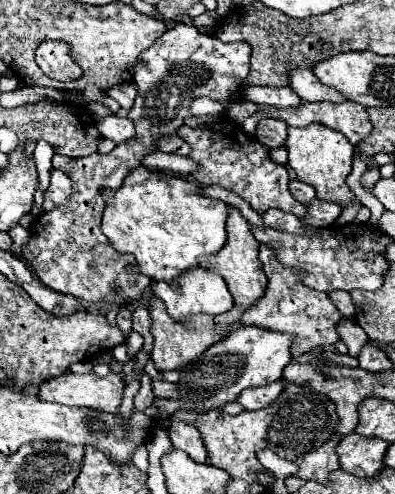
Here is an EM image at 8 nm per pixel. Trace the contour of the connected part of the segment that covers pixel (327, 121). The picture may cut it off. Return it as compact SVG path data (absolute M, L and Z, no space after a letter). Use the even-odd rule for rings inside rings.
M346 100L346 102L342 102L342 104L332 104L332 102L304 102L304 104L300 104L298 108L270 108L270 106L264 106L262 110L258 110L256 114L252 114L250 118L246 118L246 120L242 122L244 132L254 134L254 128L256 128L256 124L260 122L260 118L280 118L280 120L284 120L288 126L296 126L296 128L304 128L304 126L308 126L308 124L322 124L322 126L326 126L326 128L332 128L332 130L342 132L342 134L350 140L352 146L358 146L358 142L362 142L362 138L368 136L370 130L372 130L372 124L370 124L370 120L368 120L366 108L360 106L358 102L350 102L350 100Z

